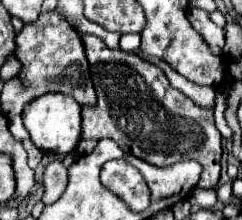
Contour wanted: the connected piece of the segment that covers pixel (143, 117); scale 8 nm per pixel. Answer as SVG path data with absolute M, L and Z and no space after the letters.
M84 36L86 58L96 88L96 106L82 106L84 140L112 138L126 154L152 166L170 166L184 158L194 158L202 166L200 188L214 188L220 178L220 132L214 126L214 110L202 108L172 88L166 74L148 60L110 50L100 38Z

